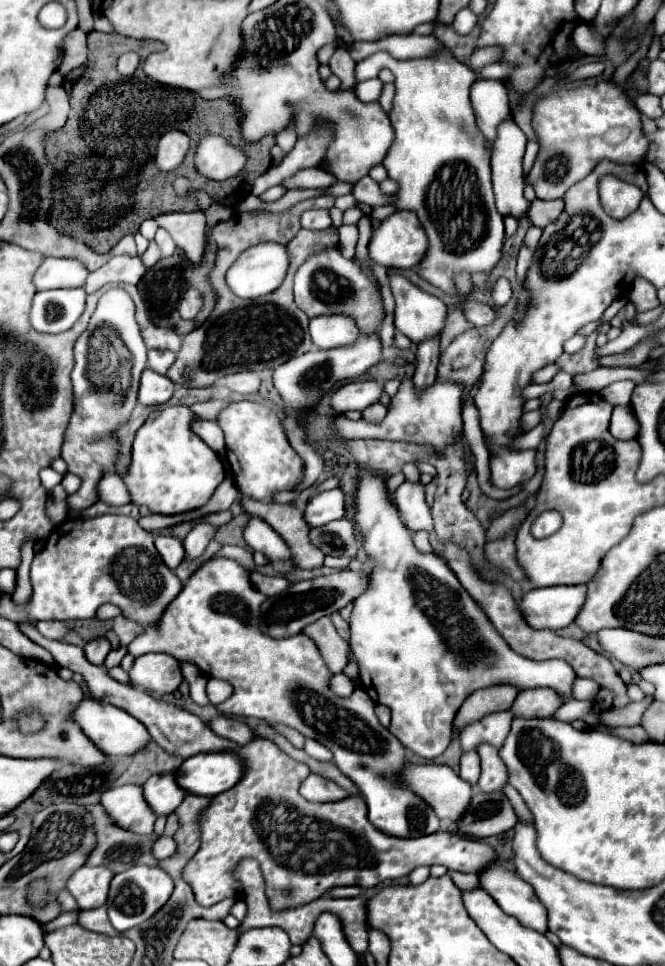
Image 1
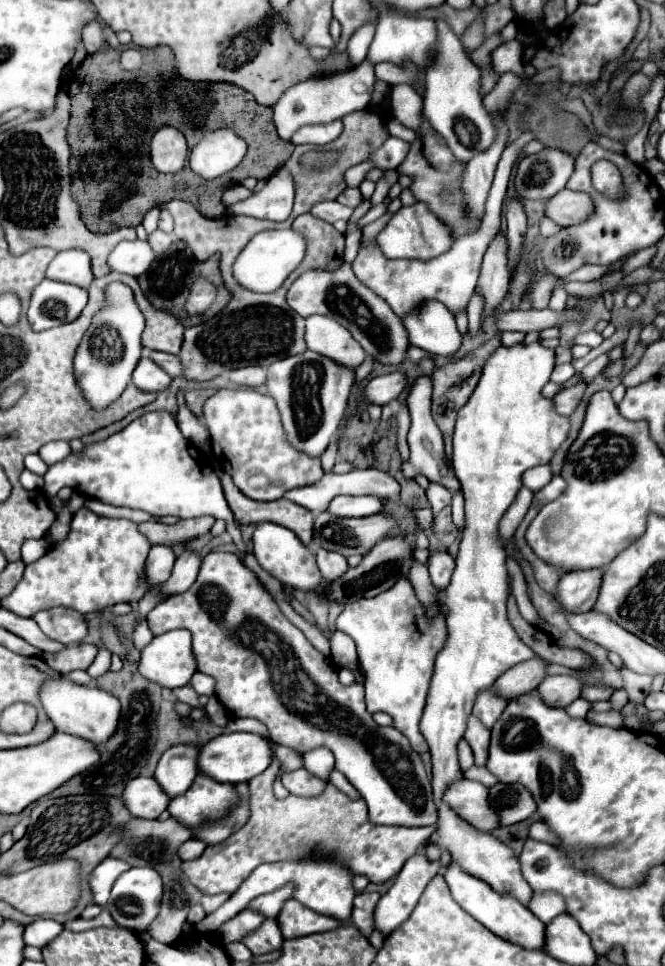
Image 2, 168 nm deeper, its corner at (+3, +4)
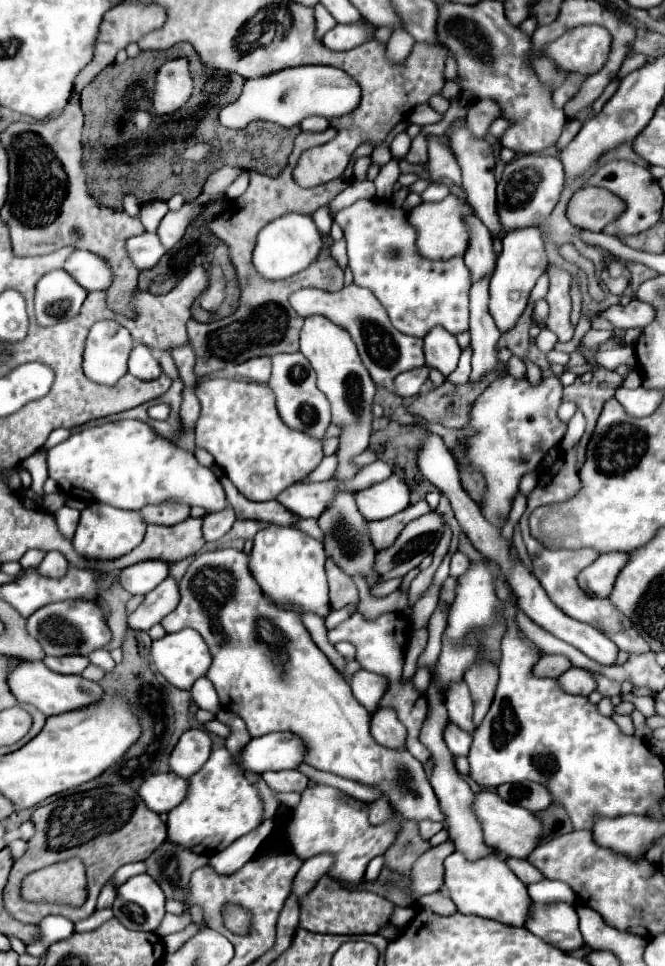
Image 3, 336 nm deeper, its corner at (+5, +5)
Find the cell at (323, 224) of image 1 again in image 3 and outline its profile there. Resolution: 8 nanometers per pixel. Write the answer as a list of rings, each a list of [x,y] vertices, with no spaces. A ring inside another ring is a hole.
[[[380,198],[358,200],[340,210],[334,220],[340,224],[346,238],[354,282],[374,292],[396,330],[416,338],[424,338],[434,326],[442,326],[454,336],[470,330],[470,274],[466,274],[464,260],[430,260],[420,256],[416,248],[416,230],[402,208]]]

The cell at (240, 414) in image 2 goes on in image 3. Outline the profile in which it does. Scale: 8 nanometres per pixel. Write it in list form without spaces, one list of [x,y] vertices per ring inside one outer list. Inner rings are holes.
[[[200,378],[196,396],[202,406],[196,424],[196,446],[210,452],[232,484],[254,502],[274,500],[284,488],[308,476],[324,458],[322,440],[288,428],[266,384],[226,378]]]

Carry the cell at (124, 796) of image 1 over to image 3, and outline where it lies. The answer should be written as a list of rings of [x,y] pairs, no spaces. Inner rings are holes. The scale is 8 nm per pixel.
[[[172,772],[166,774],[154,774],[146,778],[146,782],[138,790],[140,798],[150,806],[150,810],[162,814],[170,812],[174,806],[178,806],[186,794],[188,794],[188,780],[180,778]]]

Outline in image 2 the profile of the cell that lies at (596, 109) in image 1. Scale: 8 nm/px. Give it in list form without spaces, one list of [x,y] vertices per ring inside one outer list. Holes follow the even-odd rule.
[[[542,149],[536,155],[528,155],[524,159],[520,159],[518,169],[516,169],[516,195],[520,199],[550,199],[554,197],[558,191],[562,191],[566,187],[566,181],[570,179],[570,175],[574,173],[574,157],[558,151],[558,149]]]

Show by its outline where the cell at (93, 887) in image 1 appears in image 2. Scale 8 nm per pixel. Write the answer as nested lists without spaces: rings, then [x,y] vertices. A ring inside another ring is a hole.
[[[104,859],[88,877],[88,885],[92,889],[94,895],[94,903],[104,907],[108,897],[110,897],[110,889],[112,883],[118,879],[118,875],[122,875],[124,871],[128,871],[128,863],[120,861],[120,859]]]

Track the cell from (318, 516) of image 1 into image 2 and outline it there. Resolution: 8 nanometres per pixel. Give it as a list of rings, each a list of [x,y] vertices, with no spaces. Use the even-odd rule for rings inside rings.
[[[338,495],[336,499],[330,501],[326,511],[336,517],[366,517],[382,511],[382,499],[374,495],[366,495],[366,497]]]

